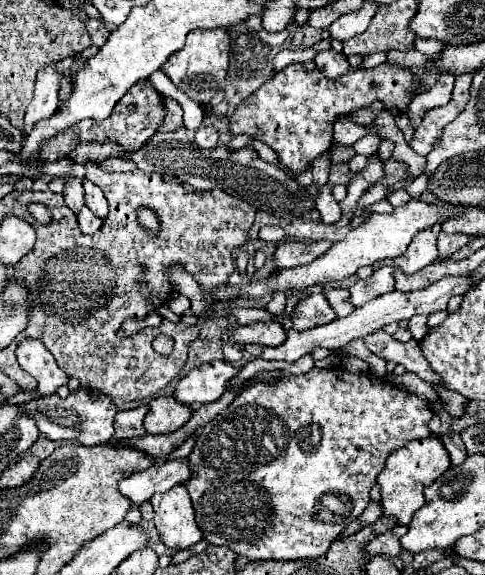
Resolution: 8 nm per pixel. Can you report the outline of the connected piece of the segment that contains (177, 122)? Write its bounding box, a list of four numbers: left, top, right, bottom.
[159,98,183,132]

